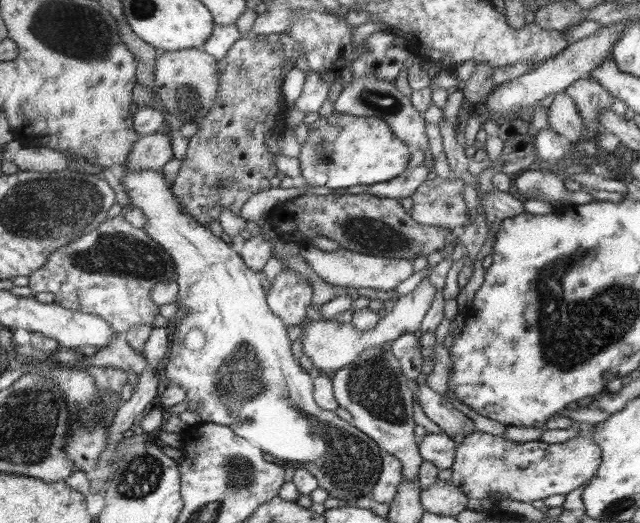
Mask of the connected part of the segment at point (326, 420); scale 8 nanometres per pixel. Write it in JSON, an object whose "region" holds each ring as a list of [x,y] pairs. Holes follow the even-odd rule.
{"region":[[[126,168],[123,183],[126,183],[129,188],[128,195],[132,201],[132,206],[139,207],[147,217],[147,223],[144,227],[145,231],[170,253],[174,261],[173,265],[177,270],[177,278],[174,280],[178,284],[176,302],[178,310],[181,309],[184,314],[178,314],[177,311],[175,316],[172,317],[173,320],[177,320],[173,321],[175,327],[173,332],[174,339],[171,342],[172,355],[170,360],[167,360],[167,366],[163,370],[165,370],[165,376],[167,376],[170,384],[177,385],[186,390],[187,410],[195,410],[201,417],[200,423],[215,423],[231,427],[235,434],[251,441],[256,446],[259,446],[263,452],[267,452],[267,454],[275,458],[280,458],[286,463],[301,462],[301,468],[314,475],[317,478],[319,487],[327,491],[332,498],[349,502],[349,505],[353,505],[357,499],[369,497],[381,473],[382,448],[370,436],[367,436],[367,433],[364,433],[362,429],[355,428],[355,425],[341,420],[337,414],[333,414],[331,409],[325,409],[318,404],[318,399],[315,396],[315,376],[311,376],[310,370],[303,368],[303,360],[300,360],[299,356],[295,356],[295,340],[291,340],[291,325],[284,322],[282,317],[279,317],[273,310],[269,310],[270,306],[267,306],[268,300],[265,300],[265,290],[261,288],[261,282],[257,282],[259,280],[257,274],[251,272],[251,268],[246,264],[244,258],[241,258],[241,254],[233,252],[229,244],[225,244],[221,238],[213,236],[209,232],[209,227],[199,224],[199,221],[195,220],[194,216],[190,216],[190,213],[187,213],[185,208],[182,208],[182,205],[178,203],[178,197],[174,196],[173,189],[169,190],[167,188],[167,182],[163,180],[161,174],[157,174],[157,170],[140,170],[137,172],[136,170],[128,170]],[[193,328],[201,330],[206,336],[205,345],[199,352],[190,351],[189,348],[185,347],[185,336]]]}

